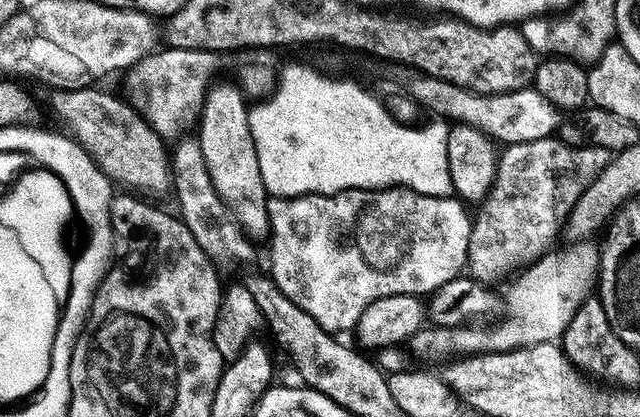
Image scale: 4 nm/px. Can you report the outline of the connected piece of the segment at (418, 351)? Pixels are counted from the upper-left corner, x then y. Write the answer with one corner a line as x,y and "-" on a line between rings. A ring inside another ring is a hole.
583,240
567,245
567,250
551,249
542,255
537,262
527,266
509,283
510,291
504,294
504,310
506,315
502,322
495,326
478,326
482,324
463,324
461,326
435,326
433,324
423,325
421,330
417,330
409,340
408,350
411,355
415,354
422,362
446,362
451,360
461,360
463,358
473,358
476,354
503,354
509,350
519,350
525,346
535,346
545,342
558,342
562,334
568,328
572,316
584,304
587,298
591,297
596,283
600,277
600,250
597,245
593,246
593,241

